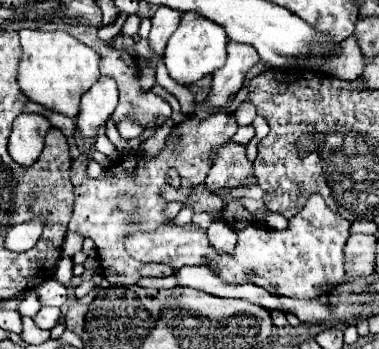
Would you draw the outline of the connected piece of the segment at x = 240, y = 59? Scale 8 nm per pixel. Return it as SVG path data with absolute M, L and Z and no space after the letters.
M228 42L228 60L222 68L214 72L212 80L212 90L208 96L208 102L204 106L196 106L196 116L206 118L214 114L216 106L228 106L230 96L236 94L244 82L246 72L258 64L258 52L250 44L240 44L240 42Z

